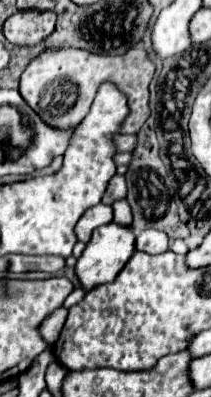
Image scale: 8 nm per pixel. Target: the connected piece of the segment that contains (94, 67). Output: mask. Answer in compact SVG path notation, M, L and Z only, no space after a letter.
M132 47L124 55L96 55L82 49L48 49L30 63L20 77L20 95L50 127L74 129L88 115L98 87L106 81L114 83L130 103L130 115L122 123L120 133L138 133L150 115L148 85L154 73L154 61L142 47Z

